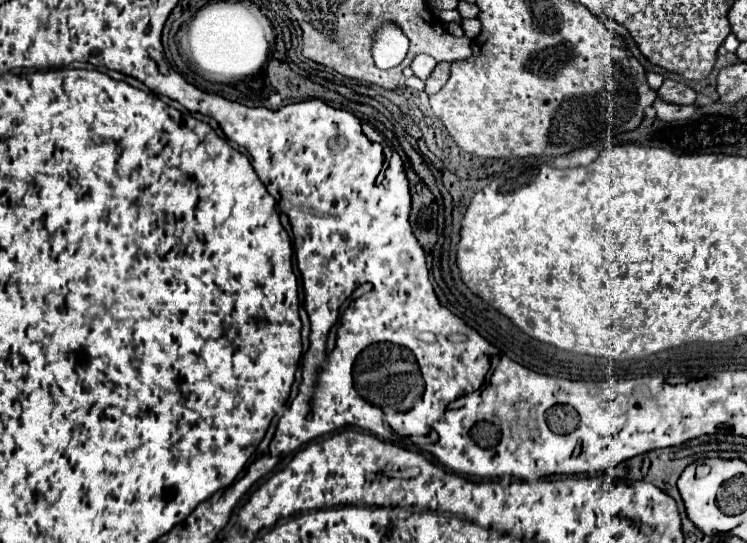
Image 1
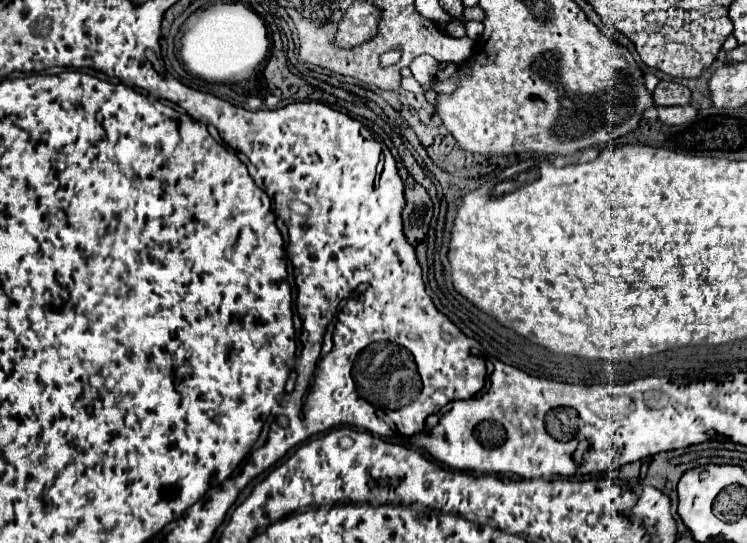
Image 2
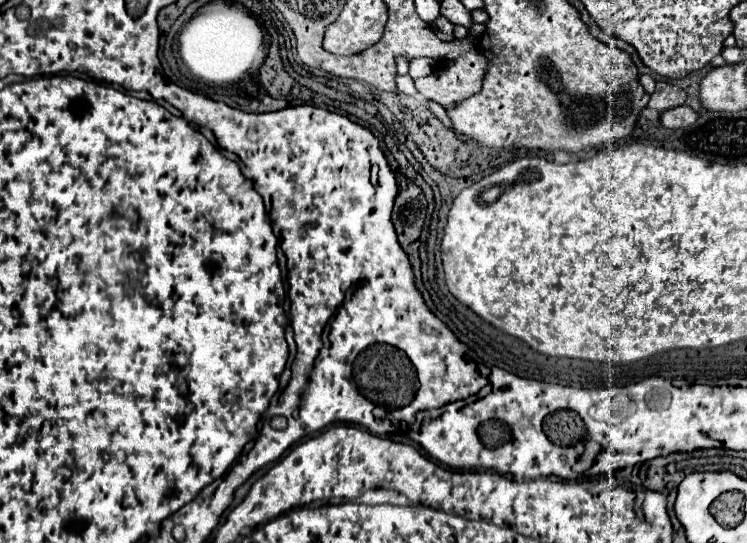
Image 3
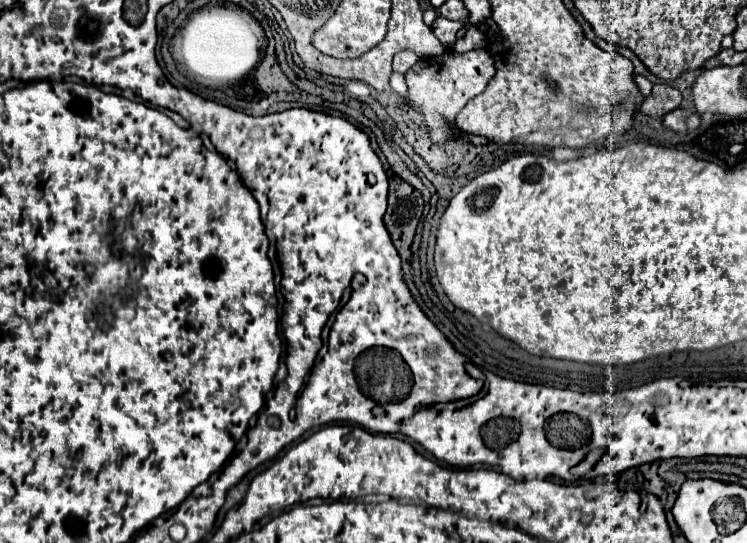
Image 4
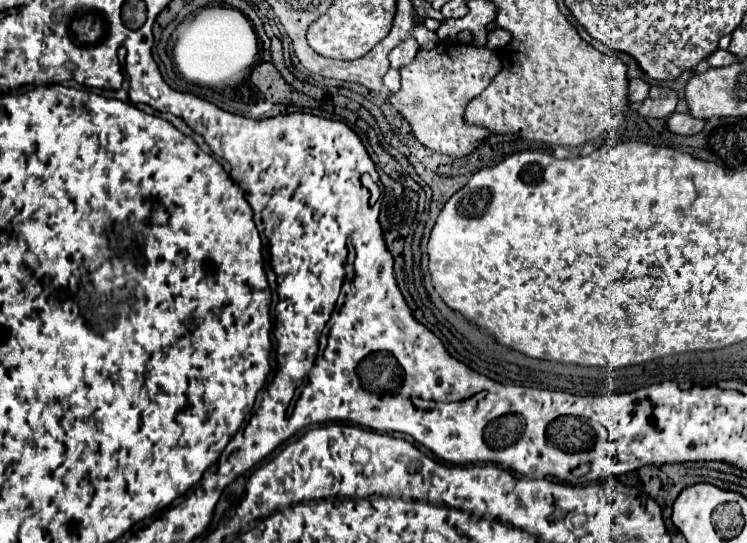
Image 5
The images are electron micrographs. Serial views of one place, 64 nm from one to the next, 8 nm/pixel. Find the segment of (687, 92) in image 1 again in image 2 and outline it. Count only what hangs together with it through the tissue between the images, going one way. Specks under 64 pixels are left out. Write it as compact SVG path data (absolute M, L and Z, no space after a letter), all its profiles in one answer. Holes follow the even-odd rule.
M662 80L654 90L654 106L684 106L690 100L692 92L674 80Z

